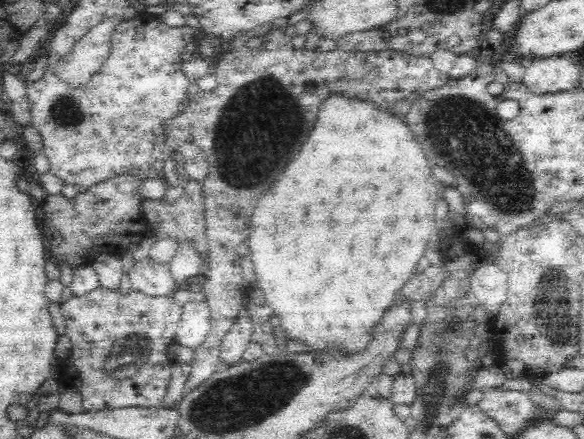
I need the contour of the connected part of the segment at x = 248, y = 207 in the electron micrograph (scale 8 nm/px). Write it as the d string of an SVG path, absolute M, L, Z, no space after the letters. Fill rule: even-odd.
M273 28L266 34L266 38L264 41L264 45L260 47L260 49L250 49L246 46L240 46L238 48L232 48L229 50L228 53L222 55L221 57L217 57L217 71L214 73L217 77L217 87L216 90L210 92L208 94L202 93L198 94L196 98L190 99L189 104L183 110L182 115L178 115L176 119L172 119L170 121L170 130L169 130L169 147L174 151L178 149L182 145L186 145L186 143L192 143L192 145L198 145L198 150L200 150L200 155L203 157L203 160L208 163L208 173L206 177L199 182L201 185L201 190L203 193L203 204L205 208L205 226L206 226L206 237L208 242L208 266L210 269L208 274L206 275L205 281L201 283L201 288L205 290L206 293L206 304L209 307L209 312L211 313L211 328L207 333L207 337L202 345L195 351L194 361L191 362L192 371L185 383L185 387L183 389L183 396L190 393L192 389L198 387L203 381L206 381L212 374L216 373L221 369L220 365L220 357L219 357L219 347L221 344L222 339L224 339L225 335L230 331L231 327L234 325L234 321L238 318L238 315L242 313L244 310L244 303L246 302L245 294L248 291L248 287L246 285L246 275L245 271L242 269L242 265L240 264L240 257L241 253L238 249L235 249L238 244L242 242L246 242L248 231L249 231L249 220L258 203L258 200L262 195L264 195L264 191L268 191L276 181L278 181L278 177L282 175L282 171L288 167L288 163L292 163L296 157L296 153L300 151L300 147L302 147L302 143L306 143L306 139L308 139L308 135L310 135L310 131L314 129L314 121L316 121L316 117L318 113L321 111L322 105L326 102L326 99L331 99L336 97L344 98L344 100L356 101L356 102L365 102L368 104L372 104L374 108L378 109L378 112L390 113L394 105L396 103L400 103L400 101L410 100L411 98L417 95L424 95L427 92L430 92L431 89L441 87L442 85L448 83L450 81L450 77L446 73L440 73L440 71L436 70L433 66L433 61L430 57L416 57L412 55L408 55L404 52L396 51L394 48L381 51L381 52L373 52L373 53L344 53L341 50L332 50L326 53L318 53L314 52L306 47L295 49L294 46L290 43L290 38L284 36L284 31L280 32L280 29Z

